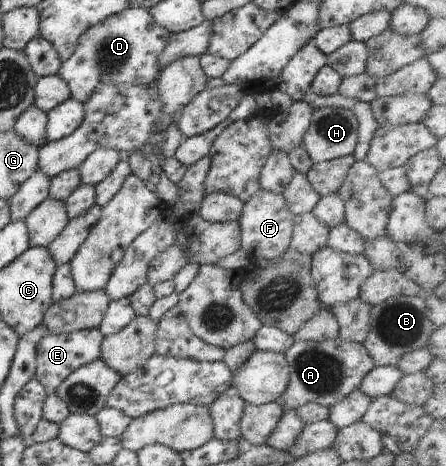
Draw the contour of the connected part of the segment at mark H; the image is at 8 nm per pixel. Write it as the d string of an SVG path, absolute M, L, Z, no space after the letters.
M344 105L313 110L303 145L314 163L353 155L357 145L357 118Z

